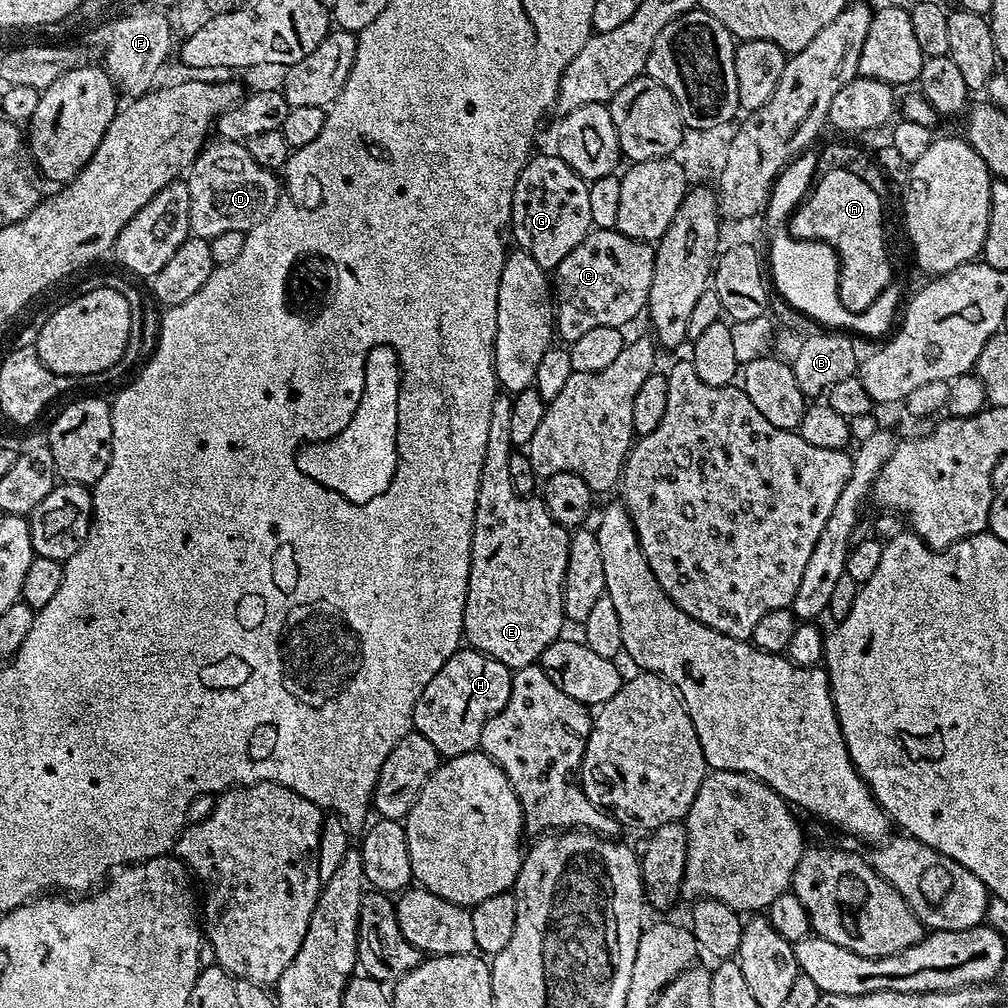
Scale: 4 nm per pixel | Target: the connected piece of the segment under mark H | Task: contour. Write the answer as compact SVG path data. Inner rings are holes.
M461 650L454 653L446 666L442 666L442 670L438 670L438 674L420 690L412 715L412 728L429 740L441 757L477 751L486 722L498 714L510 698L512 674L513 669L483 652Z

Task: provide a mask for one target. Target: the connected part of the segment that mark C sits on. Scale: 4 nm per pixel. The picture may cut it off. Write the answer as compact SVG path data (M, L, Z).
M593 229L554 270L556 334L571 344L597 326L625 327L647 307L655 249L615 229Z

